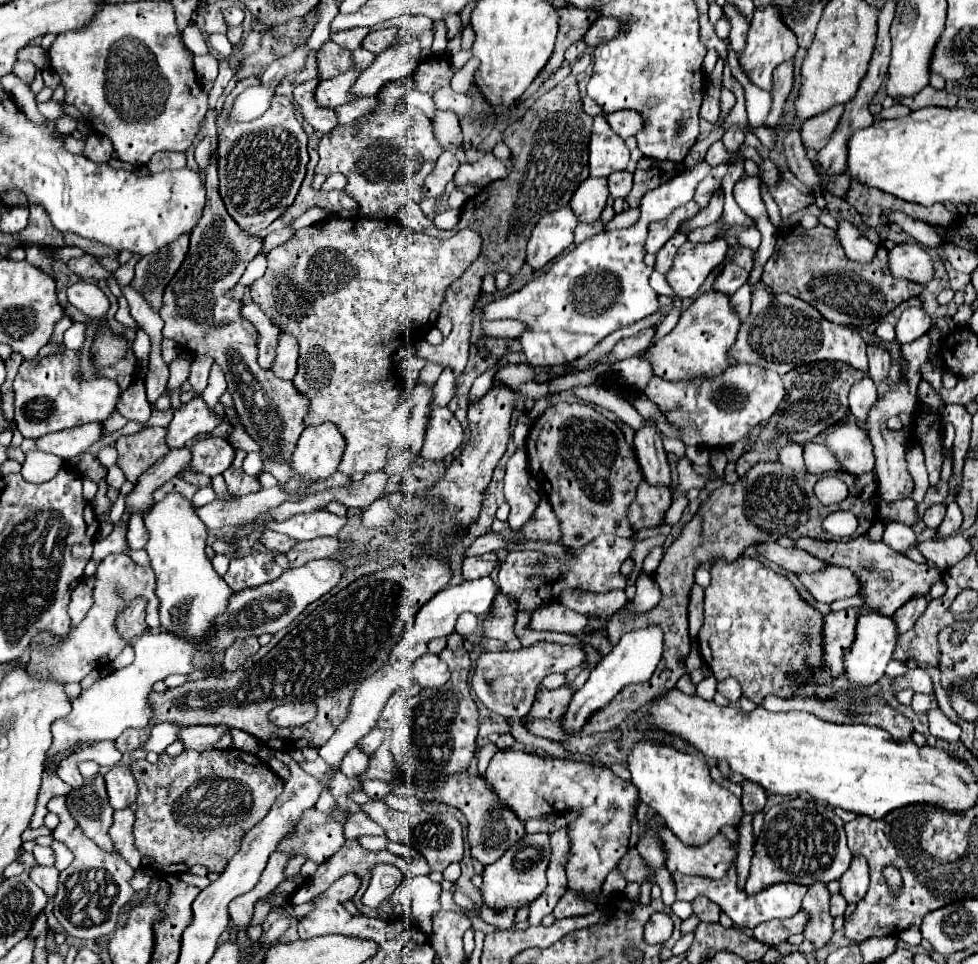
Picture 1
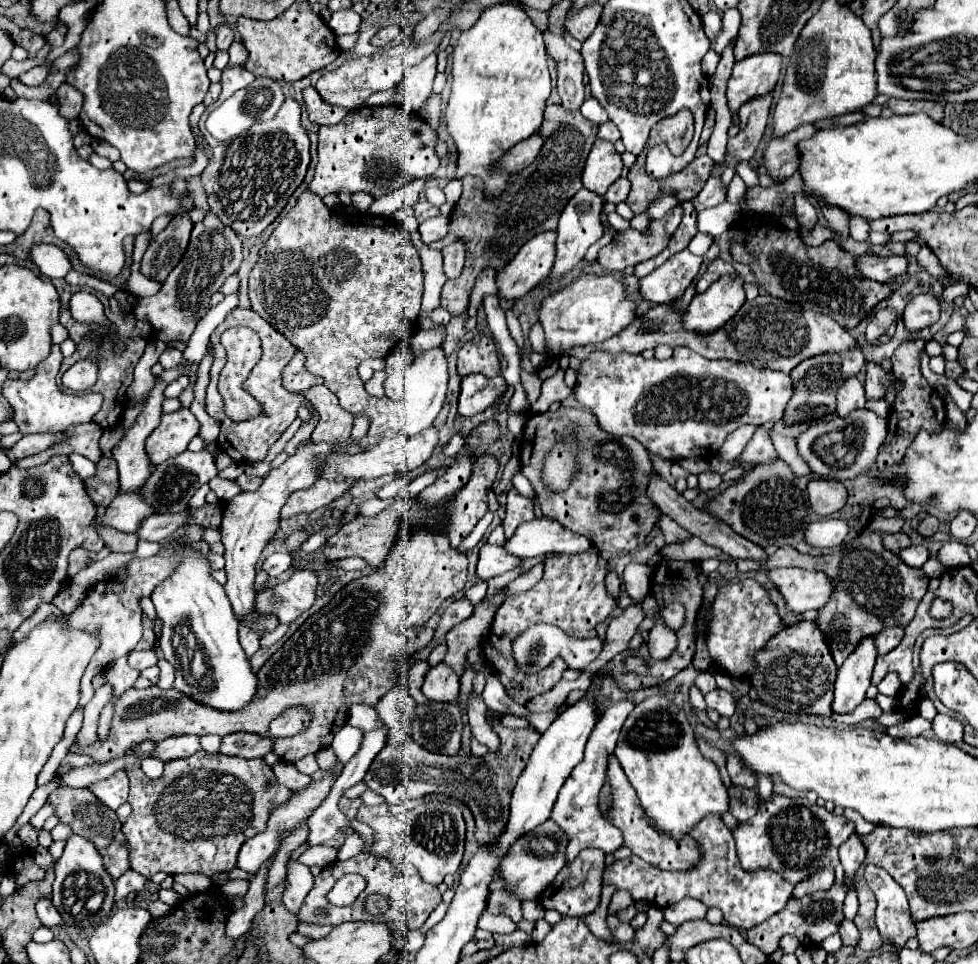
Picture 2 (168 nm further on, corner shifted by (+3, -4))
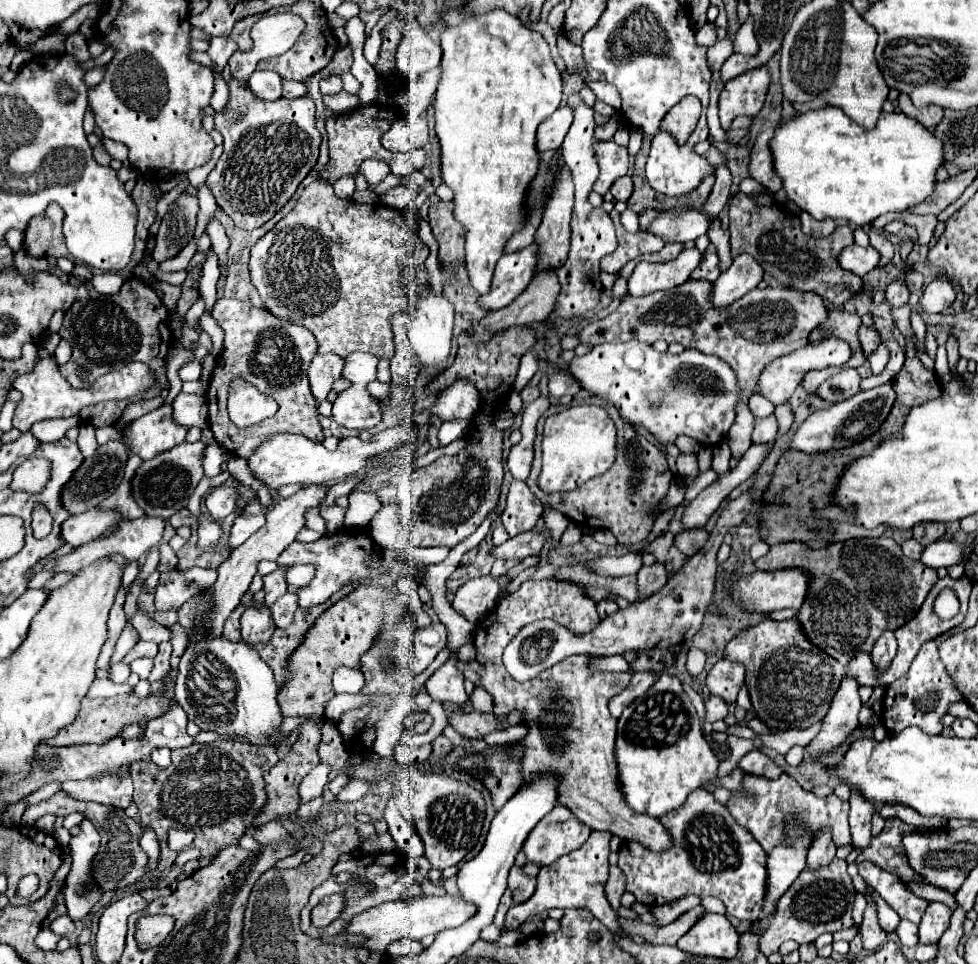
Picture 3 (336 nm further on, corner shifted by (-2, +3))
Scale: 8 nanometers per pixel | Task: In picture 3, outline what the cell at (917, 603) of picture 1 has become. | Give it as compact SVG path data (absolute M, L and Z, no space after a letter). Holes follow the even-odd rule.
M884 631L880 635L880 639L874 643L874 649L872 649L872 661L876 667L880 669L886 669L892 661L892 657L896 655L896 637L892 631Z

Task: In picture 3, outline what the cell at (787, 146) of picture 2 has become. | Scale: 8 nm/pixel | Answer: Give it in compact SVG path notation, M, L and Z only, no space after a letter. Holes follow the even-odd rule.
M768 127L764 129L754 147L752 147L752 155L750 155L750 177L754 177L758 183L762 183L770 193L778 191L782 187L782 179L778 177L776 169L774 169L774 157L770 151L770 139L774 137L776 127Z

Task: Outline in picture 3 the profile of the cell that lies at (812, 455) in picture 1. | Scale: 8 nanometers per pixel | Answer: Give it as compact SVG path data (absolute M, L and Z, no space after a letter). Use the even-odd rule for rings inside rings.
M770 415L766 419L756 419L756 427L752 433L752 443L766 443L766 441L774 441L778 435L778 423L776 417Z

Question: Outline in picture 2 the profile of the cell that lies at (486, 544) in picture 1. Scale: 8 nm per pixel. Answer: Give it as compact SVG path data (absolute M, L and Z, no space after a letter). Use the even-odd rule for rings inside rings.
M535 518L533 522L521 524L517 528L517 532L513 534L513 538L509 538L505 542L505 550L509 554L515 554L519 558L545 558L549 554L581 554L585 550L591 548L591 542L585 536L579 536L567 528L563 528L559 522L555 522L553 518Z

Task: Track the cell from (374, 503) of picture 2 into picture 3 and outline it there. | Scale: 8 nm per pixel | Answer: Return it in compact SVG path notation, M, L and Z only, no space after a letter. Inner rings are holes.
M352 491L348 495L350 505L346 511L346 527L366 527L380 509L380 499L370 491Z

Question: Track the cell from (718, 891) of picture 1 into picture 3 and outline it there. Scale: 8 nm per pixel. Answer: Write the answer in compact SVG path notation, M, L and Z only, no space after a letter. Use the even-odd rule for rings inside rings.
M696 789L680 809L668 813L660 823L674 837L670 851L654 853L640 843L624 843L620 847L618 867L626 875L626 889L632 891L640 903L654 907L684 895L712 895L726 905L728 915L740 921L756 921L762 915L768 885L768 853L746 829L740 829L732 821L728 809L720 805L710 791Z

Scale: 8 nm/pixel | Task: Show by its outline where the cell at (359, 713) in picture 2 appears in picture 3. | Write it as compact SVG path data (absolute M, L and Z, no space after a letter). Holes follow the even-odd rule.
M336 669L336 675L332 677L334 691L336 693L360 693L364 687L364 675L356 669Z

